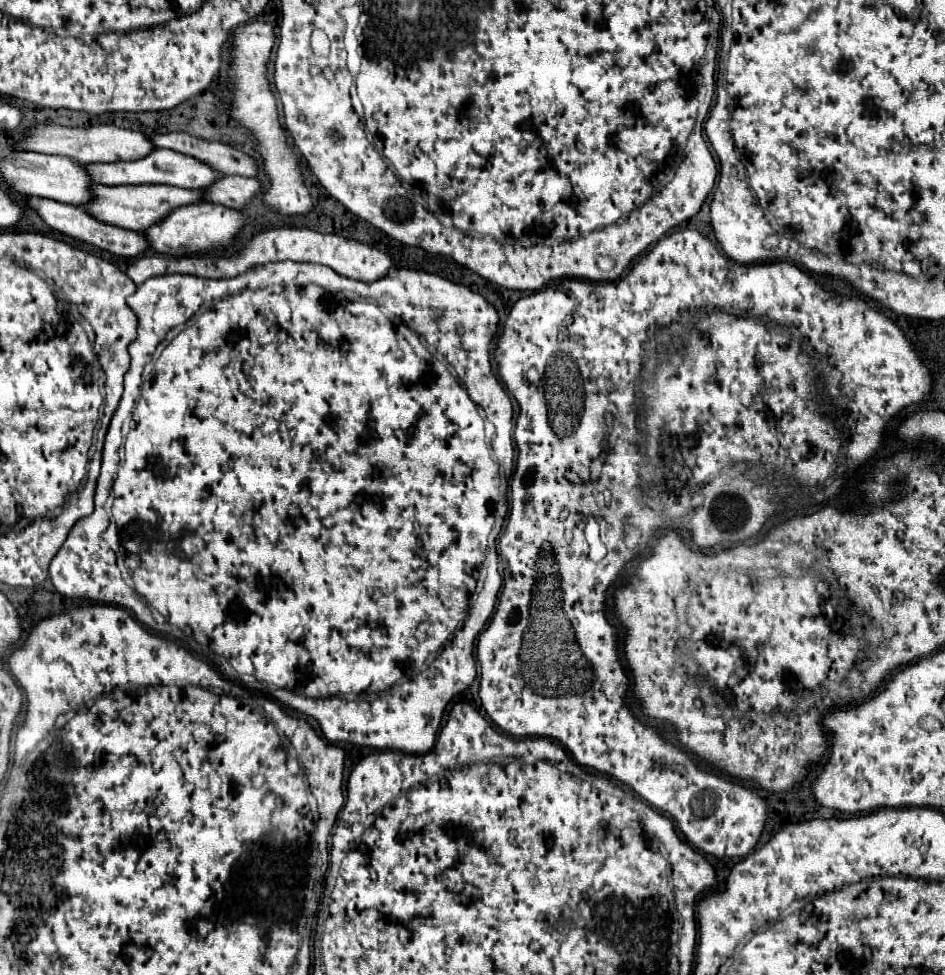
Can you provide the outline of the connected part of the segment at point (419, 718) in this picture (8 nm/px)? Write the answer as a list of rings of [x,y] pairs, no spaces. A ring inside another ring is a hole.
[[[282,261],[282,263],[270,263],[270,265],[264,265],[264,267],[258,267],[258,269],[252,269],[252,271],[248,271],[248,273],[244,273],[244,275],[238,275],[238,277],[232,277],[232,279],[220,279],[220,281],[214,281],[214,279],[200,279],[200,277],[190,277],[190,275],[160,275],[160,277],[152,277],[152,279],[148,279],[148,281],[146,281],[146,283],[142,283],[142,285],[140,285],[140,287],[138,287],[138,291],[136,291],[136,293],[134,293],[134,295],[130,295],[130,297],[128,297],[128,305],[130,305],[130,309],[132,309],[132,311],[134,311],[134,313],[136,313],[136,315],[138,315],[138,335],[136,335],[136,339],[134,339],[134,341],[132,341],[132,343],[130,343],[130,345],[128,345],[128,353],[130,353],[130,355],[132,355],[132,363],[130,363],[130,365],[132,365],[132,367],[130,367],[130,371],[126,371],[126,375],[124,375],[124,395],[122,395],[122,401],[120,401],[120,405],[118,405],[118,409],[116,409],[116,413],[114,413],[114,417],[112,417],[112,421],[110,421],[110,427],[108,427],[108,433],[106,433],[106,443],[104,443],[104,451],[102,451],[102,471],[100,471],[100,477],[98,477],[98,487],[96,487],[96,495],[94,495],[94,501],[96,501],[96,509],[94,509],[94,513],[92,513],[92,515],[90,515],[90,517],[84,517],[84,519],[80,519],[80,521],[78,521],[78,523],[76,523],[76,525],[74,525],[74,527],[72,527],[72,531],[70,531],[70,535],[68,535],[68,539],[66,539],[66,543],[64,543],[64,545],[62,545],[62,547],[60,547],[60,551],[58,551],[58,553],[56,553],[56,557],[54,557],[54,559],[52,559],[52,563],[50,563],[50,579],[52,579],[52,583],[54,583],[54,587],[56,587],[56,591],[58,591],[58,593],[62,593],[62,595],[64,595],[64,597],[76,597],[76,599],[86,599],[86,601],[94,601],[94,603],[116,603],[116,605],[118,605],[118,607],[124,607],[124,609],[130,609],[130,611],[134,611],[134,613],[136,613],[136,619],[138,619],[138,621],[140,621],[140,623],[144,623],[144,625],[146,625],[146,627],[150,627],[150,629],[154,629],[154,631],[158,631],[158,633],[162,633],[162,619],[168,619],[168,621],[170,621],[170,625],[174,625],[174,627],[178,627],[178,629],[180,629],[180,631],[182,631],[182,641],[180,641],[180,643],[182,643],[182,645],[186,645],[186,647],[188,647],[188,649],[190,649],[190,651],[192,651],[192,649],[200,649],[200,653],[196,653],[196,655],[200,655],[200,657],[202,657],[202,659],[204,659],[204,661],[210,661],[210,663],[212,663],[212,665],[214,665],[214,667],[220,667],[220,665],[218,665],[218,663],[222,663],[222,667],[220,667],[220,675],[224,675],[224,679],[230,679],[230,681],[238,681],[238,683],[244,683],[244,687],[248,687],[248,689],[254,689],[254,691],[256,691],[256,689],[258,689],[258,687],[260,687],[260,685],[264,685],[264,687],[266,687],[266,685],[276,685],[276,687],[268,687],[268,689],[266,689],[266,691],[268,691],[268,695],[272,695],[272,697],[274,697],[274,699],[276,699],[276,701],[280,701],[280,703],[282,703],[282,705],[290,705],[290,707],[292,707],[292,709],[296,709],[296,711],[298,711],[298,713],[304,713],[304,715],[308,715],[308,717],[314,717],[314,719],[316,719],[316,721],[318,721],[318,723],[320,723],[320,727],[322,727],[322,733],[324,733],[324,737],[326,737],[326,739],[328,739],[328,741],[330,741],[330,743],[342,743],[342,741],[346,741],[346,743],[356,743],[356,745],[366,745],[366,747],[378,747],[378,749],[396,749],[396,751],[404,751],[404,753],[426,753],[426,751],[428,751],[428,749],[430,749],[430,747],[432,747],[432,745],[434,745],[434,739],[436,739],[436,733],[438,733],[438,727],[440,727],[440,721],[442,721],[442,713],[444,713],[444,707],[446,707],[446,703],[448,703],[448,701],[450,701],[450,699],[452,699],[452,697],[454,697],[454,695],[456,695],[456,693],[462,693],[462,691],[464,691],[464,689],[468,689],[468,687],[470,687],[470,685],[472,685],[472,681],[474,681],[474,679],[476,679],[476,661],[474,661],[474,639],[476,639],[476,637],[478,637],[478,633],[480,633],[480,631],[482,631],[482,629],[484,629],[484,625],[486,625],[486,621],[488,621],[488,619],[490,619],[490,615],[492,615],[492,611],[494,611],[494,605],[496,605],[496,599],[498,599],[498,591],[500,591],[500,585],[502,585],[502,577],[500,577],[500,575],[498,575],[498,569],[496,569],[496,537],[498,537],[498,533],[501,533],[501,531],[502,531],[502,526],[503,526],[503,524],[504,524],[504,520],[505,520],[505,517],[506,517],[506,515],[507,515],[507,514],[506,514],[506,513],[502,513],[502,511],[508,511],[508,499],[506,499],[506,489],[508,489],[508,479],[510,479],[510,475],[508,475],[508,473],[512,473],[512,467],[514,467],[514,441],[512,441],[512,433],[514,433],[514,423],[512,423],[512,417],[514,417],[514,409],[512,409],[512,401],[510,401],[510,395],[508,395],[508,393],[506,393],[506,389],[504,389],[504,387],[502,387],[502,385],[500,385],[500,381],[498,381],[498,379],[496,379],[496,375],[494,375],[494,371],[492,371],[492,363],[490,363],[490,357],[488,357],[488,355],[490,355],[490,345],[492,345],[492,339],[494,339],[494,335],[496,335],[496,331],[498,331],[498,313],[496,313],[496,309],[494,309],[494,307],[492,307],[492,305],[490,305],[490,303],[488,303],[488,301],[486,301],[486,299],[484,299],[484,297],[482,297],[482,295],[478,295],[478,293],[472,293],[472,291],[470,291],[470,289],[468,289],[468,287],[464,287],[464,285],[458,285],[458,283],[452,283],[452,281],[448,281],[448,279],[444,279],[444,277],[438,277],[438,275],[432,275],[432,273],[426,273],[426,271],[414,271],[414,269],[392,269],[392,271],[390,271],[390,273],[388,273],[388,275],[386,275],[386,277],[384,277],[384,279],[378,279],[378,281],[374,281],[374,283],[364,283],[364,281],[354,281],[354,279],[350,279],[350,277],[344,277],[344,275],[340,275],[340,273],[336,273],[336,271],[334,271],[334,269],[330,269],[330,267],[324,267],[324,265],[314,265],[314,263],[292,263],[292,261]],[[206,303],[208,303],[208,311],[198,311],[198,309],[200,309],[200,307],[202,307],[202,305],[206,305]],[[174,327],[176,327],[176,329],[182,329],[182,331],[180,331],[180,333],[178,333],[178,335],[176,335],[176,337],[174,337],[174,339],[172,339],[172,341],[170,341],[170,343],[168,343],[168,345],[166,345],[166,347],[164,347],[164,351],[162,351],[162,353],[160,353],[160,357],[158,357],[158,359],[156,359],[156,361],[154,361],[154,365],[152,365],[152,369],[148,369],[148,373],[144,373],[144,375],[142,375],[142,369],[144,369],[144,365],[146,365],[146,363],[148,363],[148,361],[150,361],[150,359],[152,359],[152,355],[154,355],[154,351],[156,351],[156,347],[158,347],[158,345],[160,345],[160,343],[162,343],[162,341],[164,341],[164,339],[166,339],[166,335],[168,335],[168,333],[170,333],[170,331],[172,331],[172,329],[174,329]],[[478,405],[480,405],[480,407],[482,407],[482,409],[484,409],[484,411],[486,411],[486,417],[488,417],[488,421],[492,421],[492,423],[494,423],[494,427],[496,427],[496,433],[494,433],[494,439],[492,439],[492,445],[490,445],[490,447],[488,447],[488,443],[486,443],[486,439],[484,439],[484,419],[482,419],[482,415],[480,415],[480,413],[478,413]],[[110,489],[112,489],[112,491],[114,491],[114,503],[112,503],[112,515],[114,515],[114,521],[116,521],[116,529],[118,529],[118,537],[120,537],[120,549],[122,549],[122,555],[124,555],[124,556],[117,556],[117,555],[118,555],[118,551],[112,551],[112,549],[110,549],[110,547],[108,547],[108,545],[106,545],[106,541],[104,541],[104,539],[102,539],[102,533],[104,533],[104,531],[106,531],[106,529],[108,529],[108,525],[110,525],[110,521],[108,521],[108,515],[106,515],[106,511],[104,511],[104,501],[106,501],[106,497],[108,497],[108,493],[110,493]],[[230,563],[232,563],[232,567],[234,567],[234,569],[238,569],[238,571],[234,571],[234,577],[232,577],[232,575],[230,575],[230,577],[228,577],[228,575],[222,575],[222,573],[220,573],[220,571],[218,571],[218,569],[222,569],[222,565],[224,565],[224,567],[230,567]],[[436,651],[437,651],[437,652],[439,652],[439,653],[438,653],[438,655],[437,655],[437,657],[436,657],[436,659],[434,659],[434,663],[432,663],[432,665],[430,665],[430,667],[428,667],[428,669],[427,669],[427,670],[426,670],[426,671],[424,671],[424,672],[422,672],[422,673],[420,673],[420,671],[422,671],[422,665],[424,665],[424,661],[426,661],[426,659],[428,659],[428,657],[430,657],[430,656],[432,656],[432,655],[434,655],[434,653],[436,653]],[[416,673],[420,673],[420,675],[418,675],[418,677],[416,677],[416,679],[412,679],[412,681],[410,681],[410,683],[406,683],[406,685],[400,685],[400,683],[398,683],[398,681],[408,681],[408,679],[410,679],[410,677],[412,677],[412,675],[416,675]],[[344,695],[354,695],[354,697],[352,697],[352,699],[350,699],[350,701],[348,701],[348,699],[344,699]]]

